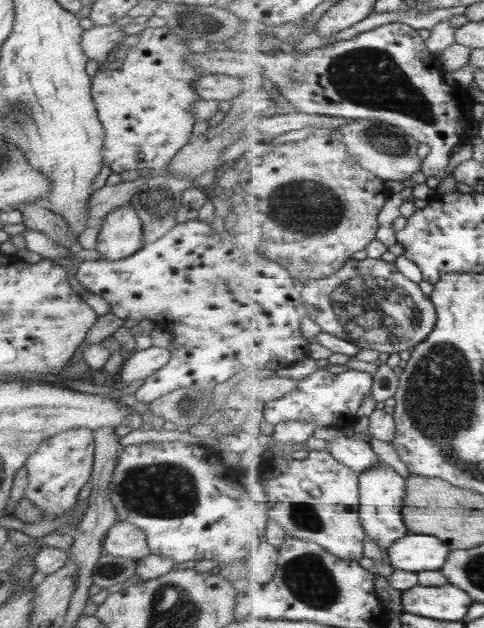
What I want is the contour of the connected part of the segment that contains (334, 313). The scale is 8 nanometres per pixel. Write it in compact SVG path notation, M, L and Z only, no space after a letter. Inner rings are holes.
M370 256L363 260L351 259L336 275L307 281L302 297L305 304L312 308L310 316L325 332L349 340L361 348L387 352L389 355L413 351L433 334L438 323L438 308L432 297L421 290L419 283L404 276L395 261L387 262Z

